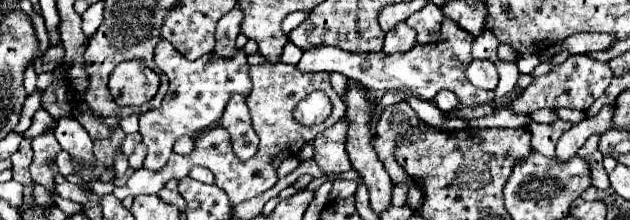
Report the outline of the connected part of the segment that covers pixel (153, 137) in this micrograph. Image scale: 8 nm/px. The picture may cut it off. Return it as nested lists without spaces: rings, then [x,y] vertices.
[[[161,39],[155,47],[155,63],[167,75],[169,91],[157,109],[151,109],[139,117],[139,133],[143,135],[143,145],[147,147],[143,167],[153,171],[161,169],[167,163],[173,151],[173,143],[179,137],[199,137],[203,131],[215,127],[233,93],[245,97],[251,93],[249,63],[243,49],[235,51],[233,57],[225,59],[217,57],[215,53],[209,53],[207,59],[203,55],[195,61],[189,61],[167,39]]]

